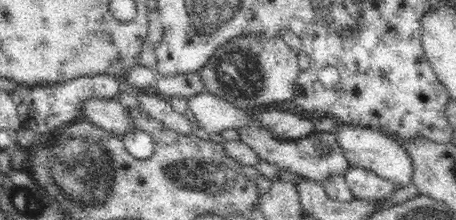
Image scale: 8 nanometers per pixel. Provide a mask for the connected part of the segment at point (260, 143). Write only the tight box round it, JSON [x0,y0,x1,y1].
[237,112,351,182]

